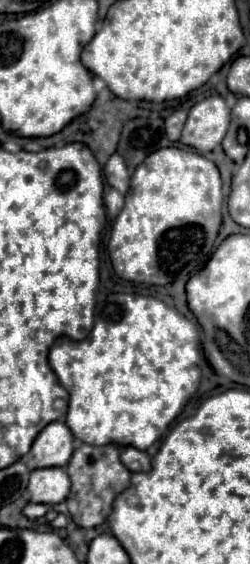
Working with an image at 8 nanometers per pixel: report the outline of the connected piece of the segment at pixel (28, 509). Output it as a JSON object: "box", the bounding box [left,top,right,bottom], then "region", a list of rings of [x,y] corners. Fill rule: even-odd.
{"box":[24,503,50,519],"region":[[[28,503],[28,505],[24,507],[24,515],[26,515],[28,519],[38,519],[38,517],[44,517],[48,509],[50,509],[48,505],[38,505],[38,503]]]}

